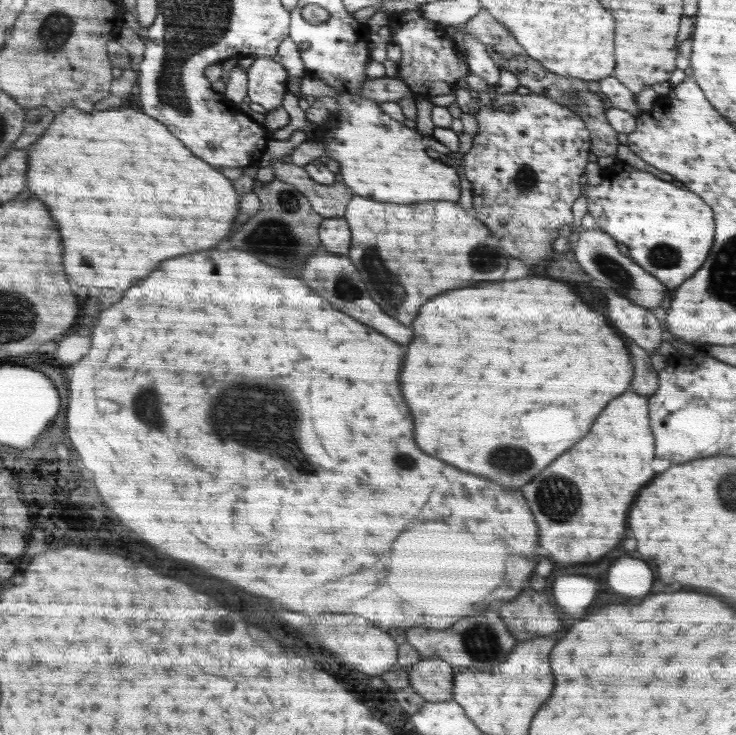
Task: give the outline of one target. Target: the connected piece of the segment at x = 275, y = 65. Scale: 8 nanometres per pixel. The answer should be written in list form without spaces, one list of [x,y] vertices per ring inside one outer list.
[[[258,57],[247,68],[247,95],[252,102],[264,107],[268,112],[282,107],[284,91],[290,80],[282,63],[272,57]]]

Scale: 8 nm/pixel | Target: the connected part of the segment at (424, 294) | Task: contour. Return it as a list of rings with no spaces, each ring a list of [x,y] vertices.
[[[353,196],[352,202],[347,204],[346,212],[344,218],[348,218],[348,222],[352,222],[352,254],[348,254],[347,257],[352,258],[352,262],[356,262],[356,266],[360,266],[360,274],[364,274],[364,282],[368,282],[368,290],[372,290],[372,298],[376,298],[376,302],[380,302],[380,306],[384,306],[384,310],[388,310],[388,314],[392,314],[392,318],[400,318],[400,322],[404,322],[406,326],[410,326],[414,322],[414,318],[418,316],[420,306],[426,304],[430,298],[434,298],[434,296],[438,296],[438,294],[442,294],[446,290],[474,286],[478,282],[502,280],[502,276],[506,272],[508,256],[502,250],[503,245],[492,236],[491,229],[485,223],[482,223],[474,214],[468,216],[468,212],[462,210],[454,202],[420,202],[420,204],[412,204],[412,206],[400,206],[400,204],[390,204],[390,202],[384,204],[384,202],[374,202],[370,198]]]

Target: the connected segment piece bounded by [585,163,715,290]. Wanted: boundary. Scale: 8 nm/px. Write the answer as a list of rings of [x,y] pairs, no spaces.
[[[618,163],[612,166],[616,182],[602,179],[597,186],[588,186],[586,189],[586,200],[588,212],[594,216],[598,228],[608,230],[612,238],[626,244],[630,248],[630,258],[634,262],[640,262],[644,270],[648,270],[660,282],[663,282],[668,290],[676,289],[687,281],[692,274],[704,264],[708,253],[714,243],[714,212],[709,203],[705,203],[695,192],[686,188],[676,188],[670,182],[664,182],[652,173]]]

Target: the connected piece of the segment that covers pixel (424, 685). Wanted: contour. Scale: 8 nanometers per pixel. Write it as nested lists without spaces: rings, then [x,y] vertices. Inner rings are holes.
[[[421,658],[420,662],[408,666],[409,686],[427,702],[446,702],[454,697],[454,678],[457,669],[441,658]]]

